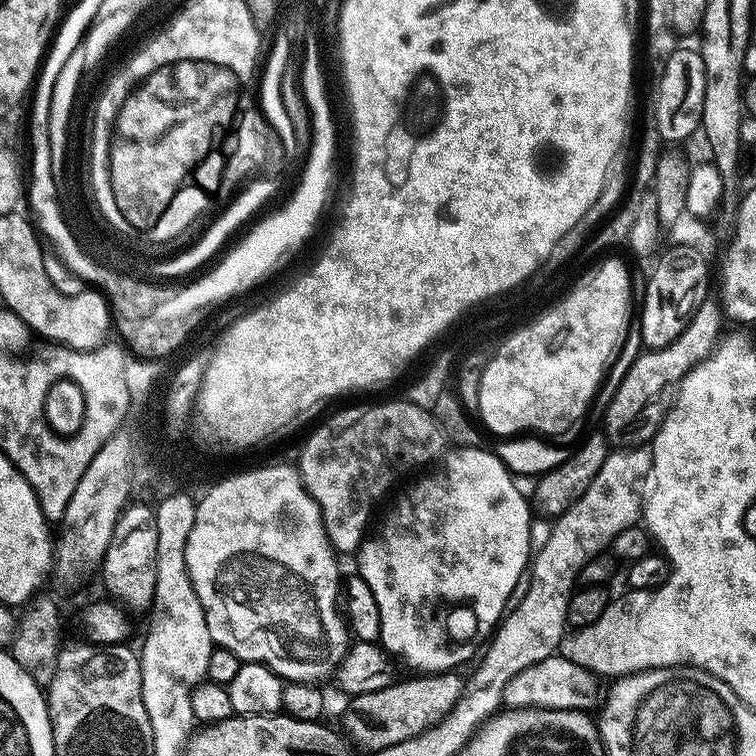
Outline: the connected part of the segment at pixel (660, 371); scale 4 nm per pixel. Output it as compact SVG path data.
M705 298L696 308L689 320L686 330L670 342L670 346L662 346L641 351L639 356L626 370L621 385L614 391L613 400L602 419L602 428L609 441L616 446L640 446L651 441L660 429L660 423L666 415L665 405L656 404L656 399L673 386L679 385L680 379L694 366L701 364L722 339L726 317L721 301L716 298Z

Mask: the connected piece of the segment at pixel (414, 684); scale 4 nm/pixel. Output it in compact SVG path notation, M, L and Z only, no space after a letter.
M459 671L442 672L439 674L426 674L420 680L402 680L398 684L390 682L385 688L379 688L373 692L363 692L361 696L351 697L352 713L348 716L347 735L353 741L358 740L362 747L379 750L389 748L398 742L406 742L426 730L430 730L442 722L453 710L458 701L464 697L466 680L460 677Z

